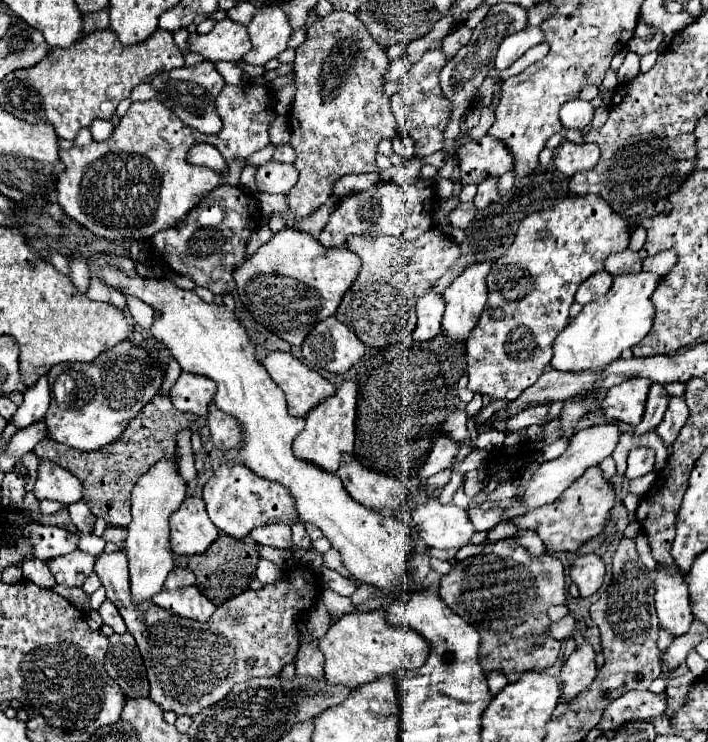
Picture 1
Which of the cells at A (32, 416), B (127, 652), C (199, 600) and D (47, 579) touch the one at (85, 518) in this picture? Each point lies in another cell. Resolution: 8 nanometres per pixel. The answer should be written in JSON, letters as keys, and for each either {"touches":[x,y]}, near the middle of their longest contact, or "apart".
{"A":"apart","B":"apart","C":"apart","D":"apart"}

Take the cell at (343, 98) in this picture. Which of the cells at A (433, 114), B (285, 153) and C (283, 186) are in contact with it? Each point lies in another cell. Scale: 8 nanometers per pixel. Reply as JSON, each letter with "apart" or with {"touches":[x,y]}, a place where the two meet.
{"A":{"touches":[393,115]},"B":{"touches":[294,151]},"C":{"touches":[297,179]}}

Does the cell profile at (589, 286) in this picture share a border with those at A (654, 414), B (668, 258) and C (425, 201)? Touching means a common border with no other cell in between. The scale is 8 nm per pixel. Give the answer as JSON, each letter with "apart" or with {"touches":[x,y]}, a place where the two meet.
{"A":"apart","B":"apart","C":"apart"}

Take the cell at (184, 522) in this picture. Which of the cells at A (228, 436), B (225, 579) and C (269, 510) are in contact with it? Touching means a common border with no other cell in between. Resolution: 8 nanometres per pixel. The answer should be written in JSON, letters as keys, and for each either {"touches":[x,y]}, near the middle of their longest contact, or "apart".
{"A":"apart","B":{"touches":[199,553]},"C":{"touches":[208,516]}}

